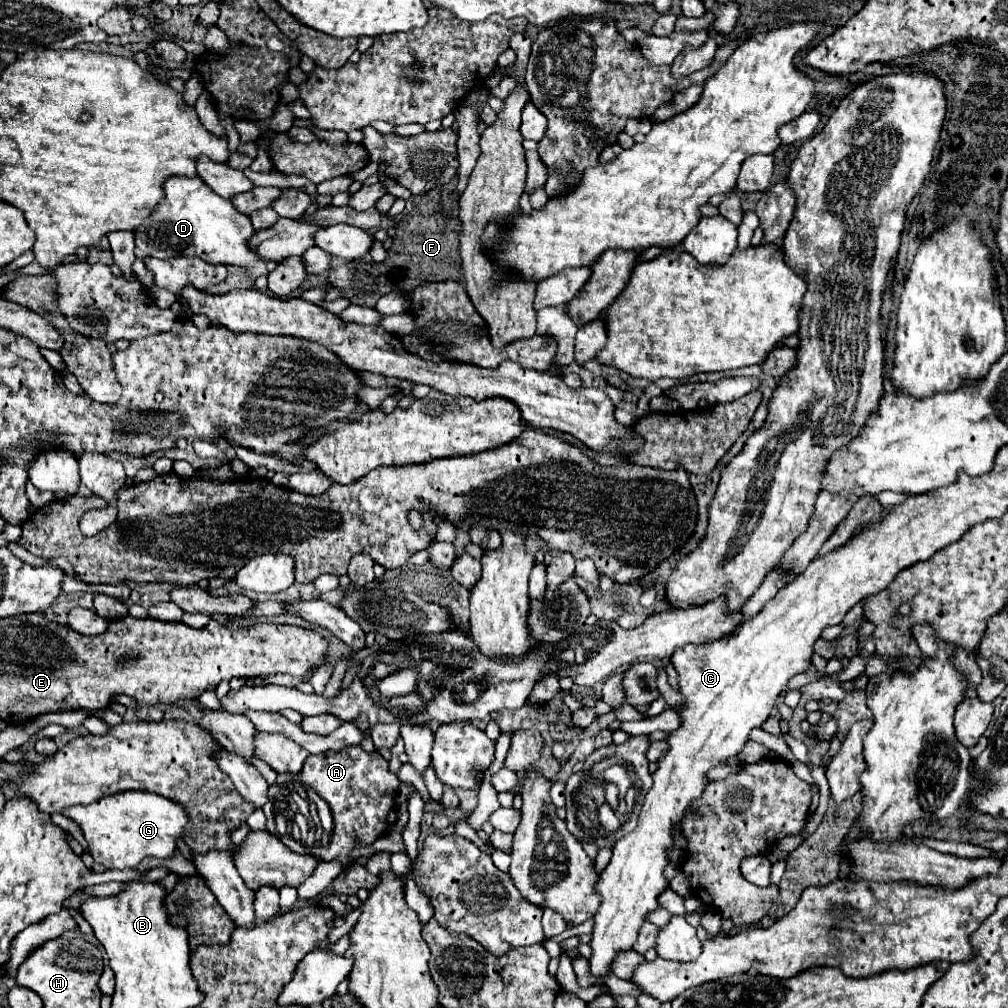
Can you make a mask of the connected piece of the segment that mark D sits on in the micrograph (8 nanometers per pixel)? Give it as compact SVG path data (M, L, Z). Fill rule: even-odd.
M173 176L165 182L165 200L155 208L149 220L135 230L135 254L139 258L197 256L209 264L251 266L263 258L249 246L255 228L247 214L241 214L229 200L219 198L201 178Z

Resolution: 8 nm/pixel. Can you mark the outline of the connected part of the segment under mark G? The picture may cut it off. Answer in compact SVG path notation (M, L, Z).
M139 790L119 792L87 806L71 806L63 814L81 826L95 862L117 870L137 868L145 858L171 858L189 824L187 812L175 800Z

